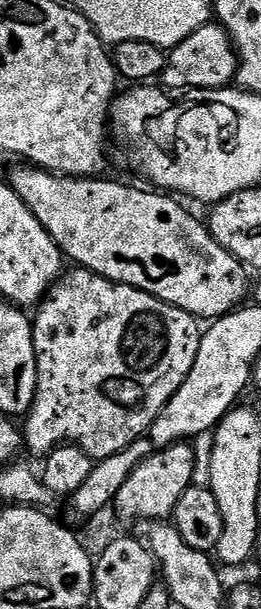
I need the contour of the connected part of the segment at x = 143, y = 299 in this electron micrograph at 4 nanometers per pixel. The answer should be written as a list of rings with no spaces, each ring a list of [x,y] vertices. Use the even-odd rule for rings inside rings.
[[[84,269],[66,270],[61,278],[49,288],[48,295],[41,300],[32,316],[33,344],[35,345],[35,357],[37,358],[37,392],[28,415],[24,416],[23,443],[33,455],[44,457],[56,447],[72,445],[83,453],[87,453],[95,461],[100,461],[127,449],[135,440],[142,438],[148,432],[149,427],[159,417],[159,413],[171,401],[171,397],[183,385],[187,373],[191,373],[191,365],[195,365],[195,353],[199,353],[203,327],[194,316],[188,315],[183,309],[174,307],[171,303],[164,303],[151,293],[135,289],[131,285],[113,283],[94,271]]]

